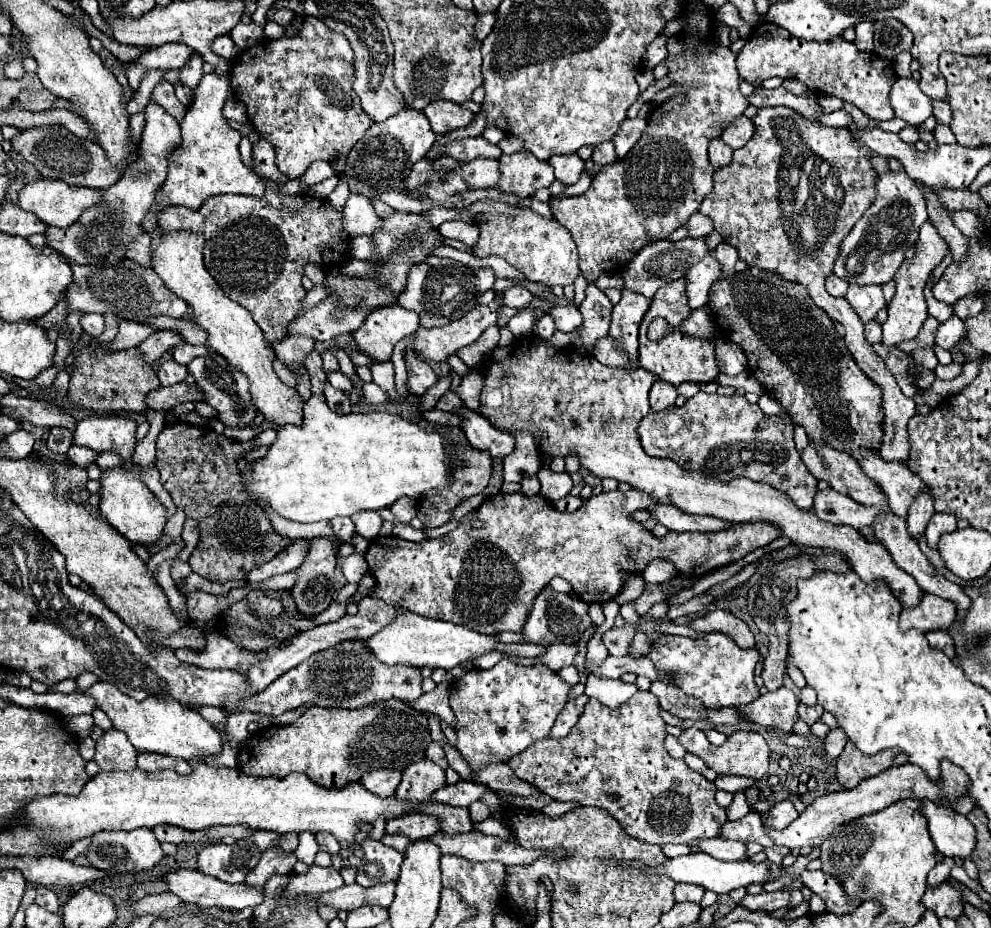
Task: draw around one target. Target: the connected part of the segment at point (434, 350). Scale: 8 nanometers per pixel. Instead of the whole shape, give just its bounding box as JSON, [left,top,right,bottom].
[411,302,497,362]

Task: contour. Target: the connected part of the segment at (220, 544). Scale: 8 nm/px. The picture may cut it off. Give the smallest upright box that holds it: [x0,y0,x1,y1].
[155,422,293,580]

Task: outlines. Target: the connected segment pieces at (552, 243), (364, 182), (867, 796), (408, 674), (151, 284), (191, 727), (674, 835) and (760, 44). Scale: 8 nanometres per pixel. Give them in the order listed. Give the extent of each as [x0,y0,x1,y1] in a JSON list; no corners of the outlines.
[[473,208,579,286],[341,108,437,200],[763,760,969,848],[239,640,421,716],[65,258,189,322],[83,682,223,760],[507,692,727,844],[737,20,895,120]]

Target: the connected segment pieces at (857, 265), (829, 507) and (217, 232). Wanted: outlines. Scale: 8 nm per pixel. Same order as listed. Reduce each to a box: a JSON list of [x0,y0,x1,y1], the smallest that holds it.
[[833,170,927,286],[813,490,879,530],[159,178,349,346]]

